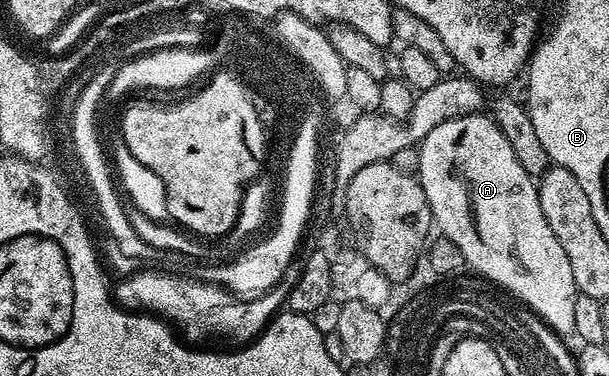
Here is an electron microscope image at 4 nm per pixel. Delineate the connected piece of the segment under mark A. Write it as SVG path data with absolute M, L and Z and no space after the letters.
M468 113L465 117L454 117L445 123L441 123L437 127L433 127L431 131L425 134L423 140L417 145L417 180L419 188L423 190L423 197L427 201L427 205L431 208L431 220L437 226L438 232L442 236L447 237L460 248L464 262L468 266L472 265L474 272L478 276L493 283L496 281L503 289L508 289L515 297L520 297L522 304L527 309L534 311L543 319L559 335L574 334L575 324L573 323L573 307L577 290L575 287L575 276L573 275L573 267L569 267L569 255L565 255L565 247L561 247L561 243L557 239L557 235L553 235L553 231L549 227L549 223L545 219L541 211L539 203L539 194L537 192L536 182L533 180L532 174L527 173L521 167L521 163L517 163L517 159L511 156L511 148L509 147L509 139L505 139L505 135L495 124L490 116L480 115L479 113Z

